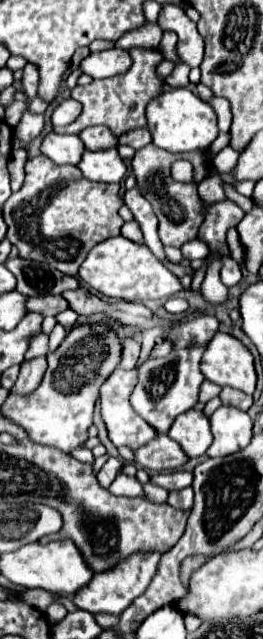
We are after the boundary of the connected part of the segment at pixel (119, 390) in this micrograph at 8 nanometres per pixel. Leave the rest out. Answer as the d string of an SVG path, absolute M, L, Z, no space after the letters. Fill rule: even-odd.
M132 368L132 370L114 370L110 374L110 380L106 380L100 388L100 408L102 408L102 418L106 422L106 428L108 428L108 434L110 434L110 440L116 444L116 446L128 446L128 448L140 448L144 444L148 444L150 440L154 440L154 436L158 436L158 432L146 424L146 420L142 420L134 408L130 406L128 398L136 386L136 380L138 380L138 370Z

